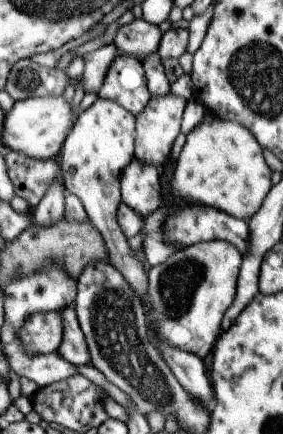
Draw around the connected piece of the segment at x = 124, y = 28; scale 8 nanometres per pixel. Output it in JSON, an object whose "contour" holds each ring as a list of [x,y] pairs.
{"contour":[[[133,18],[130,23],[119,26],[112,44],[118,53],[141,61],[157,51],[161,36],[162,33],[156,25],[147,23],[143,18]]]}

